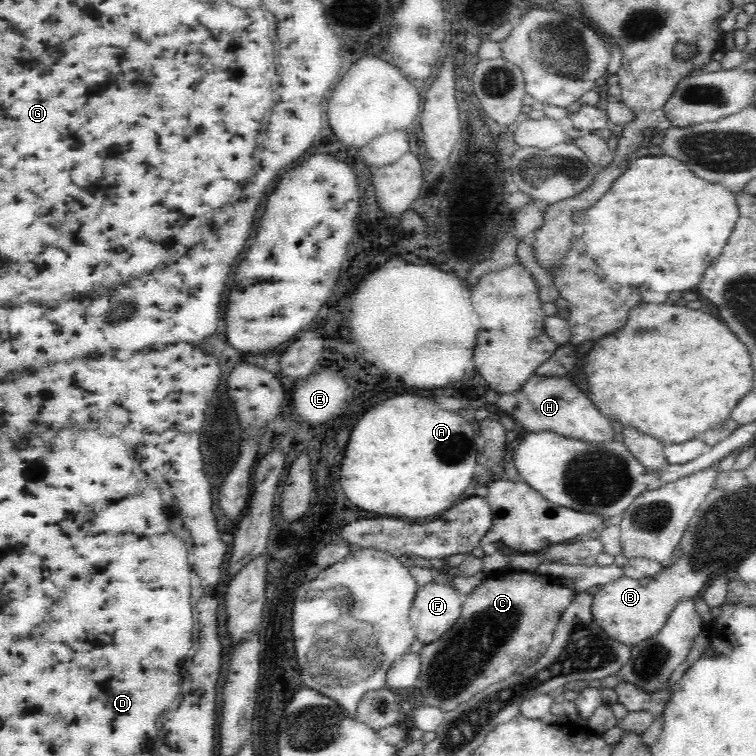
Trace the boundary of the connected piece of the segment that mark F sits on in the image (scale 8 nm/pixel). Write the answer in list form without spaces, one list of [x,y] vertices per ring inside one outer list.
[[[432,581],[419,587],[409,610],[416,638],[424,644],[439,639],[459,618],[463,596],[448,585]]]

